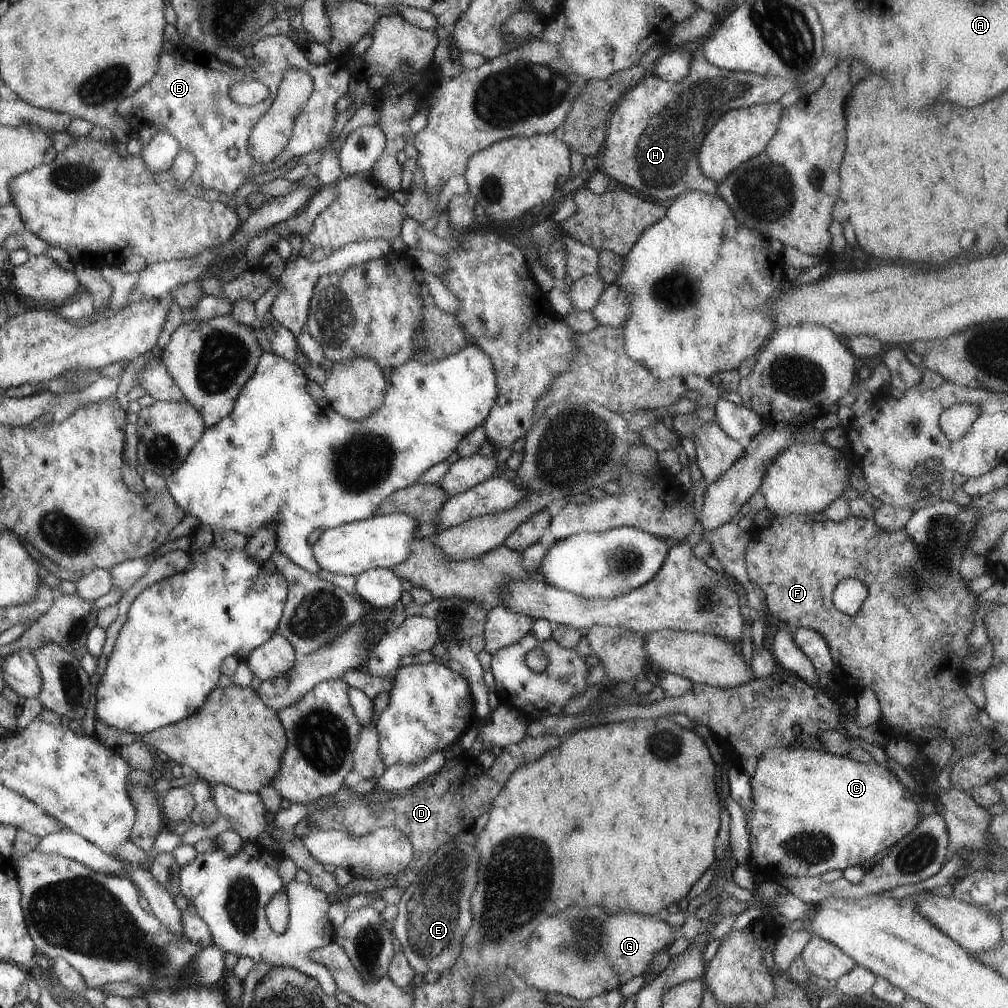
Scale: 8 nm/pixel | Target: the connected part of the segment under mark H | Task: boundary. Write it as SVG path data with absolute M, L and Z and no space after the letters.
M697 5L691 18L682 23L673 26L671 30L666 30L666 35L676 45L693 43L694 48L686 48L691 53L691 62L687 74L681 77L681 80L667 82L655 74L645 75L635 86L632 86L611 109L611 114L607 117L605 123L605 136L597 158L598 170L605 174L611 181L629 188L637 190L649 200L657 200L657 203L668 204L676 196L683 192L699 191L707 194L716 194L716 182L705 178L699 172L697 162L697 153L699 145L705 136L705 133L729 110L735 110L743 107L750 107L761 103L778 102L779 98L793 86L797 86L797 80L783 77L771 78L769 76L759 76L751 73L739 71L729 71L717 68L709 64L701 54L698 47L703 44L706 36L711 34L714 25L717 24L715 13L705 12Z

